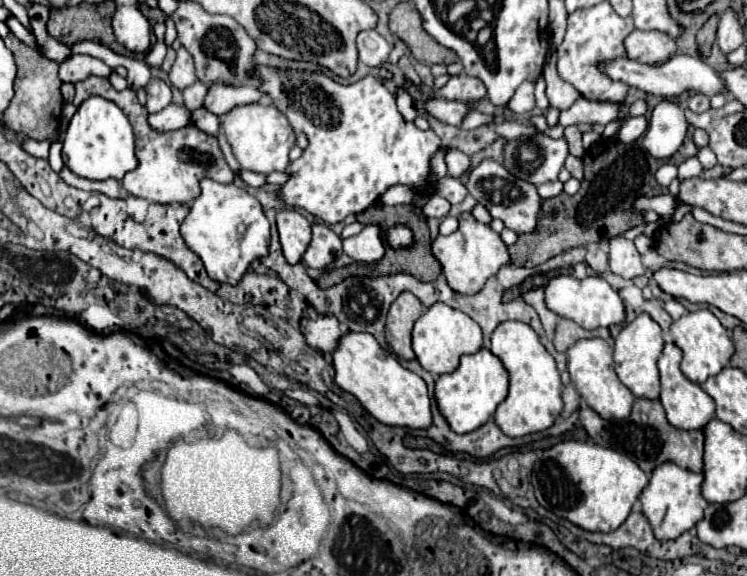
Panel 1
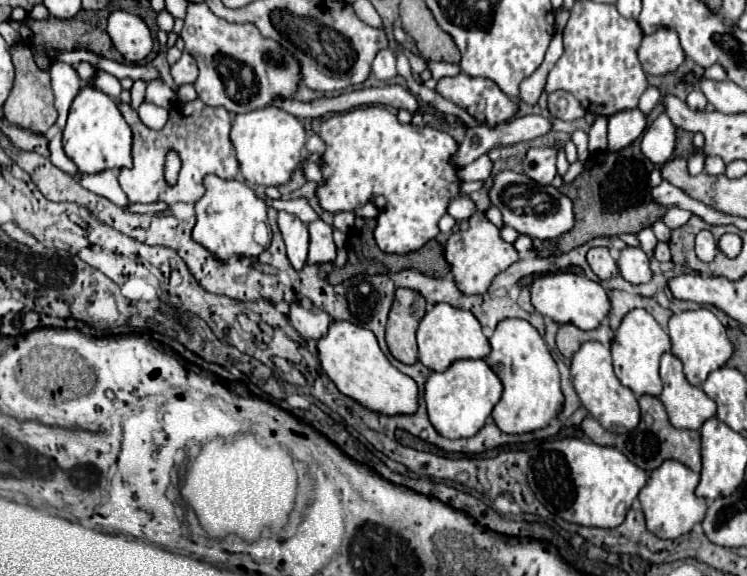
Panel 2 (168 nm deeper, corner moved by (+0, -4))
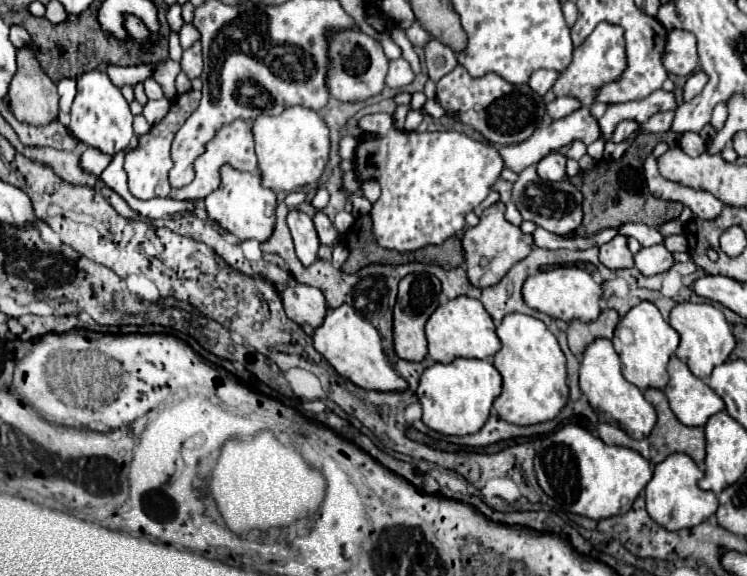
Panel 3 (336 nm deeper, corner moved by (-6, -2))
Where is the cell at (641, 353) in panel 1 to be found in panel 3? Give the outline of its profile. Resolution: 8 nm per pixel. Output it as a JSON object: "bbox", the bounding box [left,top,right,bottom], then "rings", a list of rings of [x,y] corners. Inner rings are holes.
{"bbox":[619,302,679,390],"rings":[[[641,302],[635,308],[631,308],[625,314],[625,318],[621,320],[621,326],[629,328],[633,332],[633,338],[635,338],[633,344],[621,346],[621,350],[619,350],[621,370],[623,370],[625,380],[635,384],[639,390],[647,390],[647,388],[663,390],[667,386],[667,382],[669,382],[667,362],[669,362],[669,358],[675,354],[675,350],[679,346],[679,334],[663,320],[661,312],[651,302]]]}

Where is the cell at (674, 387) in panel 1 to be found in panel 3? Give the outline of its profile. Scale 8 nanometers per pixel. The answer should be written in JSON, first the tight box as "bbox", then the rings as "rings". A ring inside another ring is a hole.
{"bbox":[665,356,725,426],"rings":[[[677,356],[669,360],[669,378],[665,394],[673,414],[685,426],[705,426],[713,414],[725,408],[723,400],[703,380],[693,376]]]}

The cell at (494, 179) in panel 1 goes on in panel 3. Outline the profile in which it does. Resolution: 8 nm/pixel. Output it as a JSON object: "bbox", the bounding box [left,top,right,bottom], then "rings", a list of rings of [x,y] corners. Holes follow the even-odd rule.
{"bbox":[511,166,583,234],"rings":[[[529,166],[527,170],[523,170],[519,174],[517,182],[513,184],[511,198],[513,198],[513,204],[517,206],[517,210],[521,212],[523,220],[535,222],[537,226],[541,226],[553,234],[569,234],[583,220],[581,192],[569,180],[559,180],[559,182],[541,180],[539,174],[535,172],[535,166]]]}

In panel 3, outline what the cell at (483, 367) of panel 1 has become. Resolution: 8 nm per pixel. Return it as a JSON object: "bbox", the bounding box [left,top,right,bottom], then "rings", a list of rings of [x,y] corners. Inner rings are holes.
{"bbox":[419,358,503,436],"rings":[[[455,358],[449,364],[429,366],[419,380],[419,402],[423,406],[423,422],[445,436],[475,434],[489,418],[495,398],[501,394],[503,380],[499,370],[487,360]]]}

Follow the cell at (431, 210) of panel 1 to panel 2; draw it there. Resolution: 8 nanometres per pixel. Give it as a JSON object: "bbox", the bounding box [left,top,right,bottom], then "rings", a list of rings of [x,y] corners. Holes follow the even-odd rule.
{"bbox":[449,196,477,222],"rings":[[[463,196],[463,198],[455,200],[455,202],[449,206],[449,214],[451,214],[455,220],[459,220],[459,222],[469,220],[475,212],[477,212],[477,206],[475,206],[475,202],[473,202],[469,196]]]}

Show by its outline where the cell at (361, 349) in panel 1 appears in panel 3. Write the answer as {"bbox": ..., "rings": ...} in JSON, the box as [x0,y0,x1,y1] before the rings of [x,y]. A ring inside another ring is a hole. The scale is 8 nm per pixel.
{"bbox":[313,306,407,392],"rings":[[[339,306],[327,312],[323,326],[313,332],[313,346],[321,356],[325,356],[325,360],[337,370],[339,376],[351,380],[359,388],[377,392],[407,390],[407,380],[395,372],[395,368],[385,358],[379,332],[367,320],[359,318],[351,306]]]}

